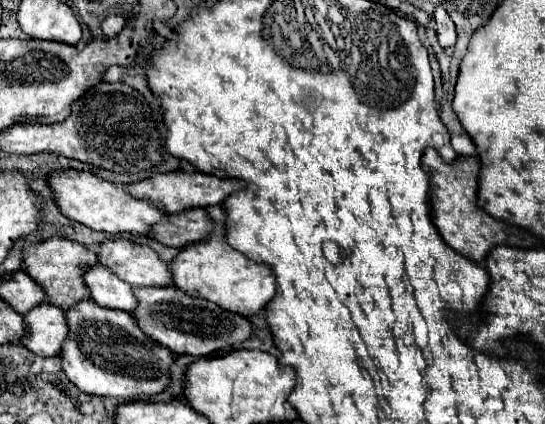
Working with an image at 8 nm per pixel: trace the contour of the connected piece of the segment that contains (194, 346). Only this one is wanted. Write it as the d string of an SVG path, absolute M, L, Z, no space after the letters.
M135 287L135 299L137 307L131 311L131 315L135 315L135 323L143 327L145 335L151 335L151 339L177 355L187 353L193 357L207 357L225 345L239 345L249 339L253 331L245 317L215 307L211 301L193 299L175 287Z

